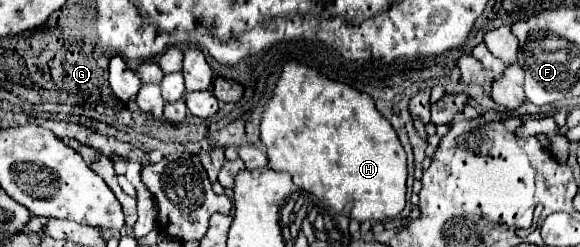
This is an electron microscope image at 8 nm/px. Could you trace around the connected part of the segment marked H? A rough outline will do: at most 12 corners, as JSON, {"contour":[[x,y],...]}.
{"contour":[[289,60],[269,168],[351,218],[405,208],[407,156],[369,94]]}

